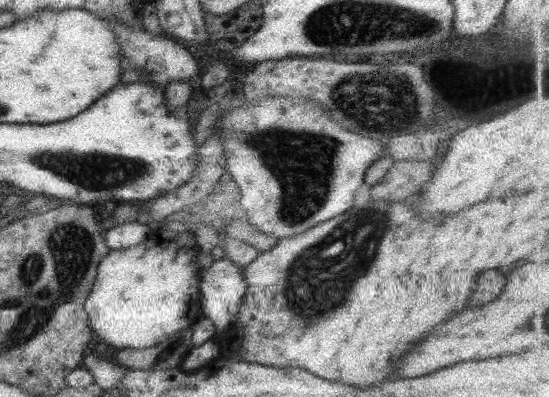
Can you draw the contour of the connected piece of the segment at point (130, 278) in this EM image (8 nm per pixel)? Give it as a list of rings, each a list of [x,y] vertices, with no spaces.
[[[191,231],[185,233],[153,233],[146,242],[126,250],[112,250],[100,260],[88,300],[83,309],[87,314],[89,327],[104,344],[114,348],[134,348],[144,350],[166,340],[170,334],[191,327],[202,317],[200,290],[197,272],[200,265],[196,261],[198,250]]]

